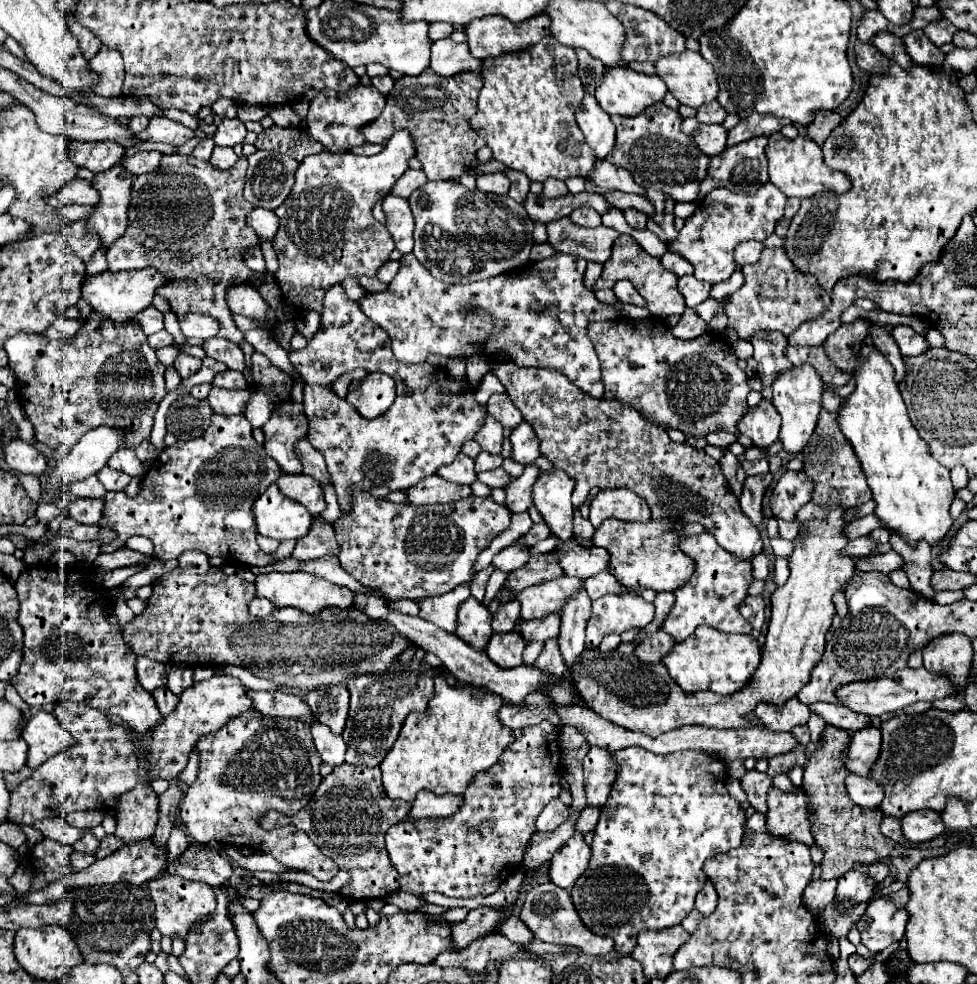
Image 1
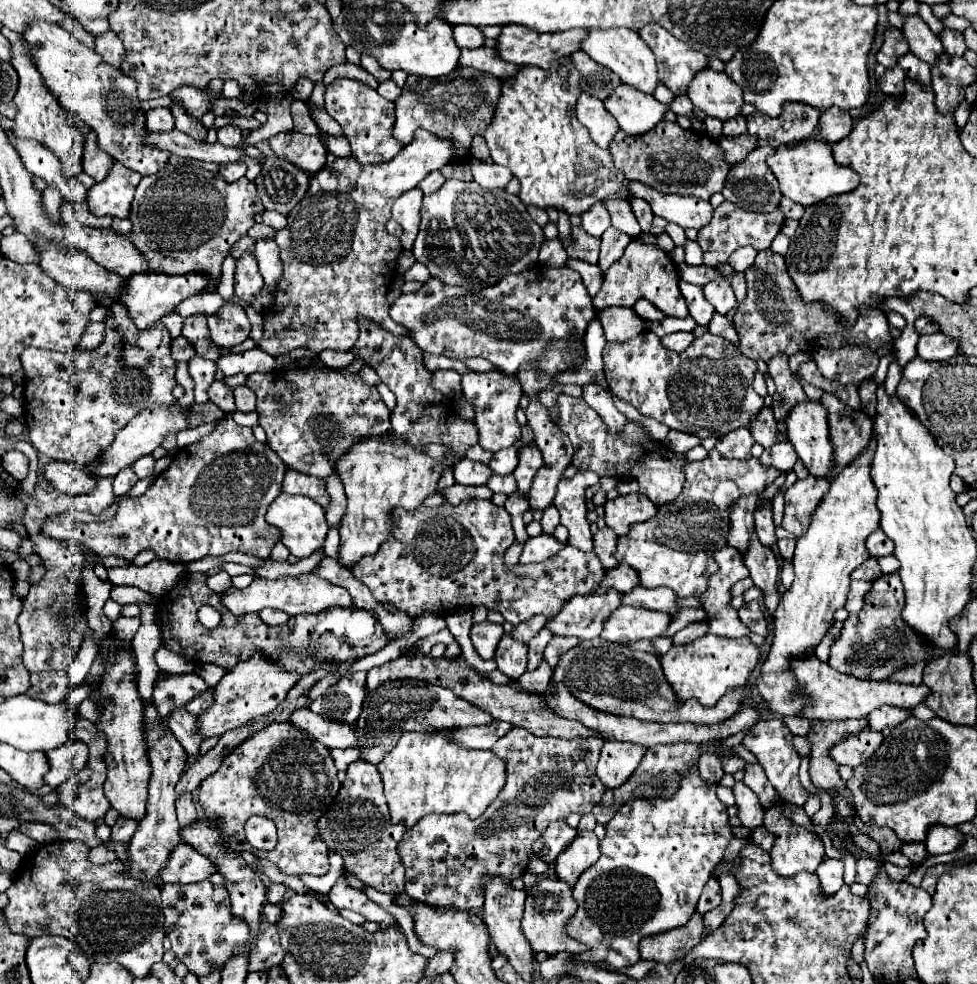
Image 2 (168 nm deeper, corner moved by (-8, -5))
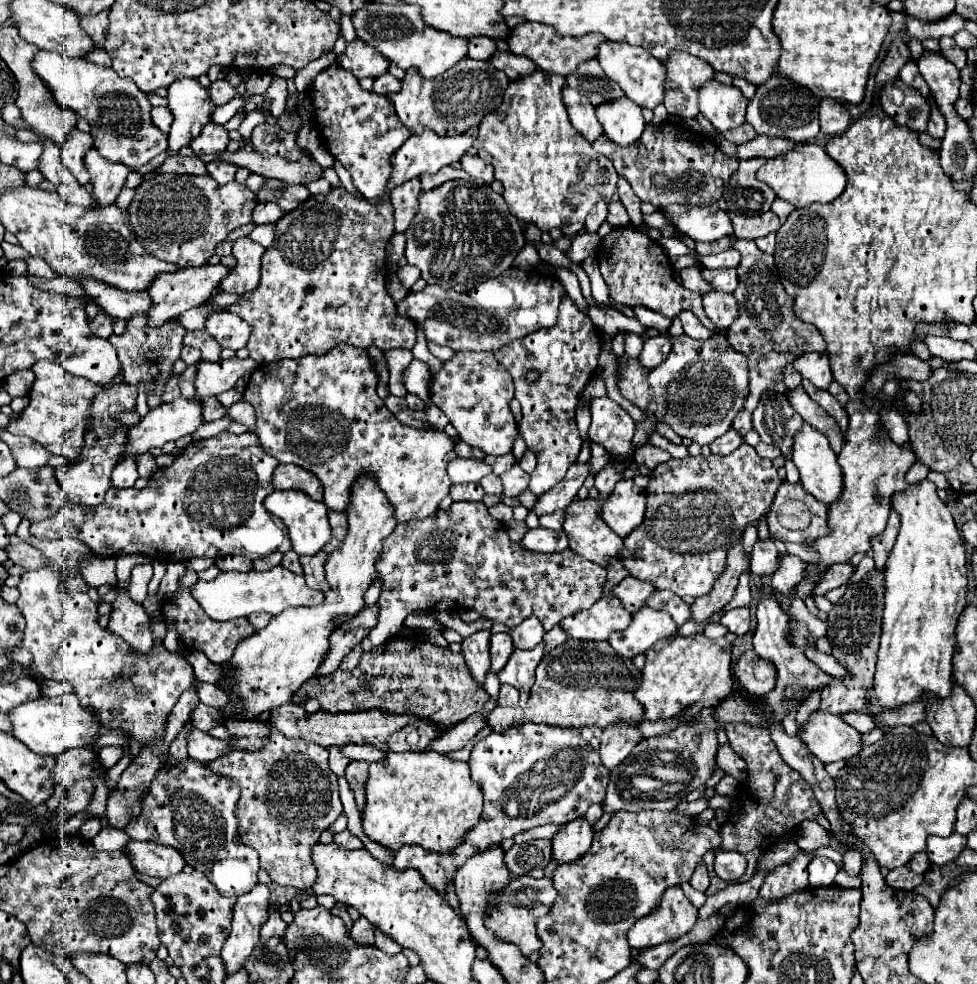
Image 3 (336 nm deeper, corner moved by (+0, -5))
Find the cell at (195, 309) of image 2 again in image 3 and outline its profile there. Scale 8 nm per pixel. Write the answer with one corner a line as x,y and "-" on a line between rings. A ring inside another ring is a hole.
424,129
422,135
412,135
412,137
394,153
394,157
392,157
392,175
390,175
390,181
388,181
388,185
386,185
384,197
382,197
382,201
378,201
378,205
376,205
376,203
370,203
370,201
368,201
366,197
362,197
360,193
354,195
354,193
346,191
344,187
332,187
330,193
326,193
326,195
312,195
312,197
306,199
302,205
298,205
294,211
290,211
290,213
286,213
284,217
280,217
280,219
276,221
276,239
274,239
272,247
270,247
270,249
264,253
264,257
262,257
262,279
260,279
260,285
258,285
254,291
250,291
248,295
244,295
244,299
242,299
240,303
228,307
228,311
240,315
240,317
252,327
252,335
250,335
248,345
246,345
248,351
250,351
250,357
252,357
256,363
260,363
260,365
264,365
264,363
274,363
274,361
280,361
280,359
296,359
296,357
304,357
304,355
318,355
318,357
322,357
322,355
326,355
330,349
334,349
334,347
340,345
340,343
354,345
354,347
362,347
362,349
366,349
366,347
370,347
370,345
376,345
378,349
384,349
384,351
396,349
396,347
412,349
414,343
416,343
416,325
412,325
412,321
408,321
408,319
396,315
394,301
392,301
392,297
390,297
388,291
386,291
386,271
388,271
388,265
386,265
386,243
388,243
390,237
394,235
394,209
392,209
392,203
390,203
390,197
388,197
388,195
390,195
390,191
392,191
394,187
398,187
400,183
404,183
404,181
408,181
408,179
420,177
420,175
424,175
424,173
436,173
438,169
442,169
442,167
446,167
446,165
458,161
458,159
472,147
472,141
474,141
474,139
472,139
470,135
440,137
440,135
436,135
434,131

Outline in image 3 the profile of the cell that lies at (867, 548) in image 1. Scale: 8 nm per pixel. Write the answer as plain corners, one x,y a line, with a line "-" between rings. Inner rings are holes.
890,513
886,529
880,535
870,539
870,547
874,551
875,567
878,570
884,567
884,557
888,557
888,553
890,553
894,541
896,541
898,527
900,527
900,519
896,517
896,513

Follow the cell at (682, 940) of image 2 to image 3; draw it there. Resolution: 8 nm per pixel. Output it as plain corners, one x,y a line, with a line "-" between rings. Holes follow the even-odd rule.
668,889
660,909
636,921
636,925
628,931
628,943
632,949
642,951
660,943
676,941
692,931
696,919
698,909
684,897
682,889

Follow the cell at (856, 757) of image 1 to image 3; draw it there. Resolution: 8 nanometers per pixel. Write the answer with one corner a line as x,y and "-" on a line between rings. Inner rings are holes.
814,711
802,727
802,741
822,763
842,761
862,751
862,733
842,717

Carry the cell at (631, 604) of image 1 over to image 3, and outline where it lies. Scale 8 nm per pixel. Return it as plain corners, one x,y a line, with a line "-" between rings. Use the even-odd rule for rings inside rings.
642,607
632,615
632,623
624,631
614,631
608,643
622,657
636,657
648,651
658,639
672,637
676,631
676,623
668,613

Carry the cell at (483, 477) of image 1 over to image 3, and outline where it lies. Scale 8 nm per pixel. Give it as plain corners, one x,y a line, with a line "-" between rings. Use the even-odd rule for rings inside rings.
494,473
486,475
486,477
480,481
480,485
482,485
482,489
484,489
486,493
502,495
502,481
500,481
500,477
498,477
498,475
494,475

